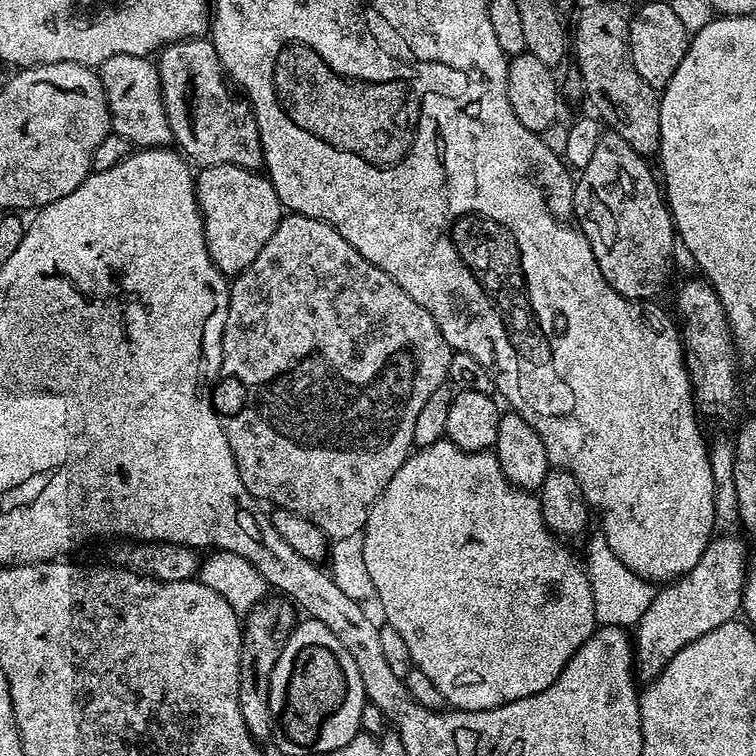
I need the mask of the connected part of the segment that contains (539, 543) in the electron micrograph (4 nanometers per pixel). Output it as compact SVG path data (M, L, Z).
M442 439L425 448L416 448L402 462L398 474L390 478L386 490L374 502L370 514L364 523L362 533L364 545L362 554L366 558L366 570L370 573L370 582L374 582L374 596L381 600L386 610L387 624L394 626L398 634L406 641L410 649L413 665L422 670L422 674L430 677L430 682L442 690L445 705L461 712L477 712L490 710L510 702L518 702L522 698L530 698L530 694L538 694L546 690L562 674L566 662L574 658L580 647L592 637L598 627L594 612L594 594L588 575L582 567L581 557L575 556L567 548L565 541L544 525L542 506L539 495L531 491L515 488L502 474L502 466L491 451L464 452L449 440Z

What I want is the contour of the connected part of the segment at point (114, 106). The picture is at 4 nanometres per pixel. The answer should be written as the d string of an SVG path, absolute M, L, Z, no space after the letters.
M114 54L98 65L98 75L110 110L112 132L126 138L137 149L167 148L173 143L166 118L164 95L160 85L160 69L148 56Z

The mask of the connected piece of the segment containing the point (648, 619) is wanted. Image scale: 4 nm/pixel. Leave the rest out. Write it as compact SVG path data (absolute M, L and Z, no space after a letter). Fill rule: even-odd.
M717 539L714 546L709 546L704 555L696 557L694 570L684 573L675 582L668 582L664 588L655 593L642 614L640 623L634 628L634 667L639 679L650 682L682 650L682 646L690 646L694 638L702 638L702 634L710 634L710 630L718 630L726 622L737 619L744 603L744 577L750 567L749 561L744 561L744 552L726 541Z

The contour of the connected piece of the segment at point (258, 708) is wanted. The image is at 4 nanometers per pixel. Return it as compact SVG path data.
M265 598L255 604L242 620L244 637L238 674L238 702L242 706L242 722L246 722L246 730L250 730L250 734L258 742L272 739L272 715L268 705L270 674L274 670L274 662L278 662L278 654L282 654L282 646L288 640L289 632L298 620L297 609L287 599L272 599Z

